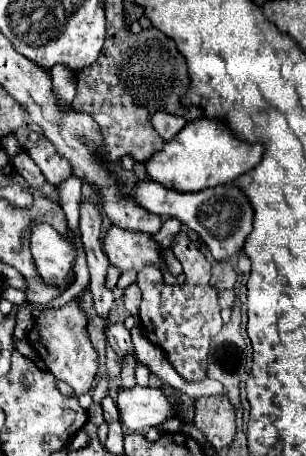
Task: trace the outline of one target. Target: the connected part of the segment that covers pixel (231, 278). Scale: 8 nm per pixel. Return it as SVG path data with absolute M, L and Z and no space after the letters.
M214 263L210 285L216 291L224 291L224 289L234 289L234 283L236 283L236 271L232 263Z

